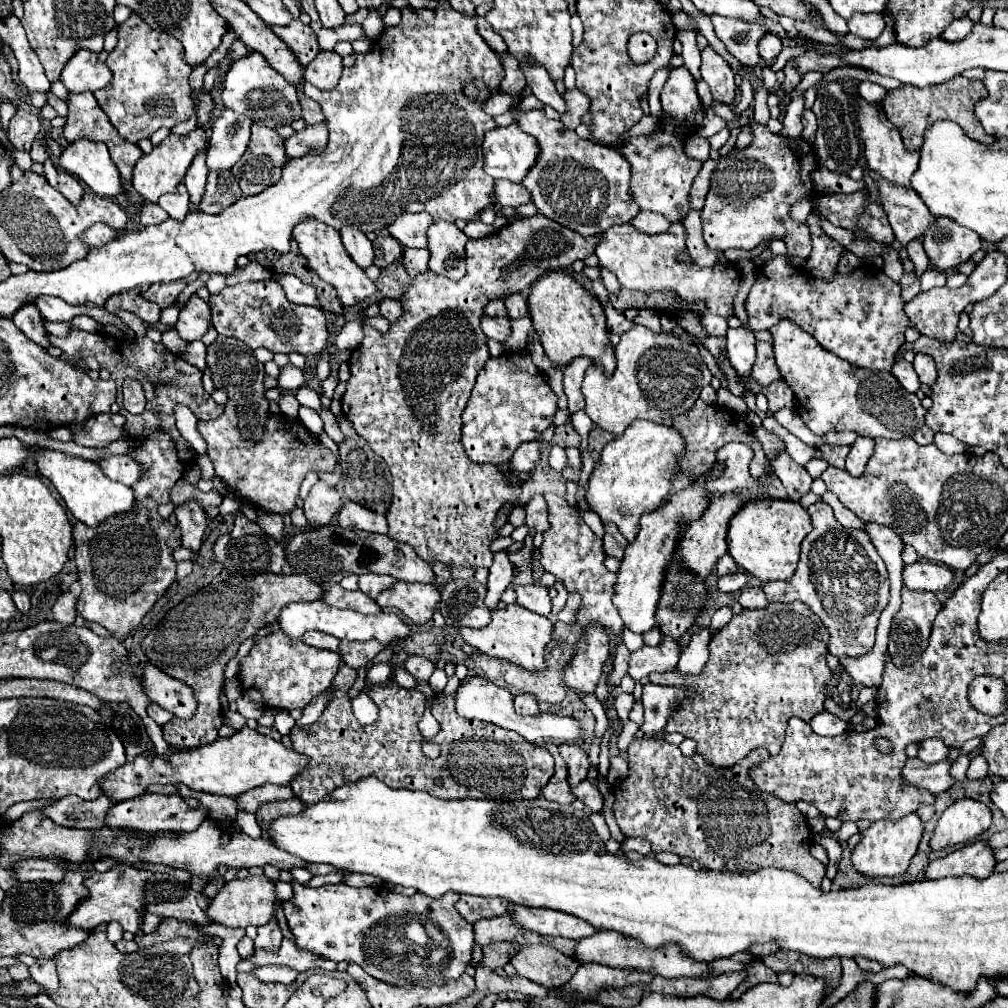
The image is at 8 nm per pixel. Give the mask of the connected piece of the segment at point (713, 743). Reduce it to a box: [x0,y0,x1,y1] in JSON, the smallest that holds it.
[651,601,833,767]

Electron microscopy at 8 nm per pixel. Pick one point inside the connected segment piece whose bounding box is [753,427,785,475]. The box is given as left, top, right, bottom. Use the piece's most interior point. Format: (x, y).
(771, 444)

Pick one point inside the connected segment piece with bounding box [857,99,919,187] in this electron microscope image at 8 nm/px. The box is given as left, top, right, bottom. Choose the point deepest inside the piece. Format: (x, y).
(886, 154)

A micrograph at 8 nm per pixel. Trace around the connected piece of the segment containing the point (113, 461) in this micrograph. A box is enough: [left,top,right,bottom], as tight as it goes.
[99,455,143,487]

